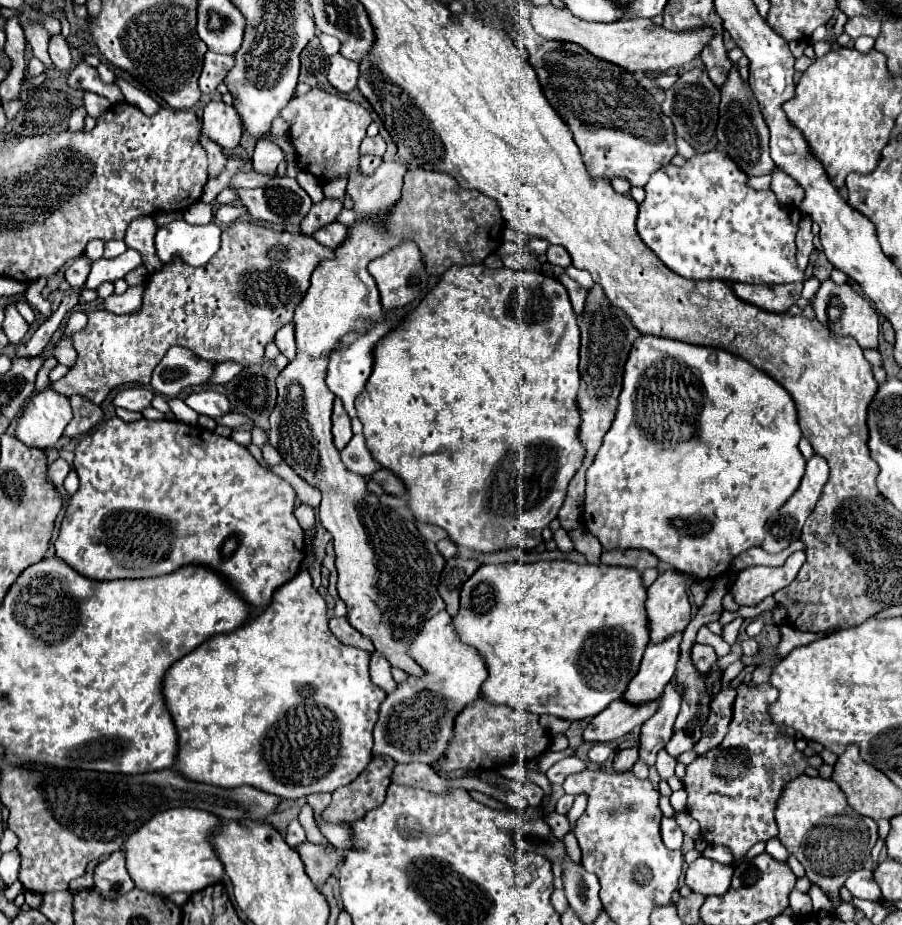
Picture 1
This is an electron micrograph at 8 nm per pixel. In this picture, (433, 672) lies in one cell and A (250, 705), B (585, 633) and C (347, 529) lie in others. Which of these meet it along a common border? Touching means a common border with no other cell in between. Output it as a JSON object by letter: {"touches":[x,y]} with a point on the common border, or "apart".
{"A":{"touches":[374,725]},"B":{"touches":[475,650]},"C":{"touches":[411,643]}}

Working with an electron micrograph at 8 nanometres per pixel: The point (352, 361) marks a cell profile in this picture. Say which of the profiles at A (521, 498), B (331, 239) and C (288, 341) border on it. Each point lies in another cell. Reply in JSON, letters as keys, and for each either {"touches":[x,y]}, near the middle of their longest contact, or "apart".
{"A":{"touches":[371,368]},"B":"apart","C":"apart"}

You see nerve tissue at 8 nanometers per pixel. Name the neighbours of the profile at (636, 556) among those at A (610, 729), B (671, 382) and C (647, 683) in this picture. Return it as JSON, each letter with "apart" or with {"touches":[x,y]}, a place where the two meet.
{"A":"apart","B":{"touches":[634,547]},"C":"apart"}

